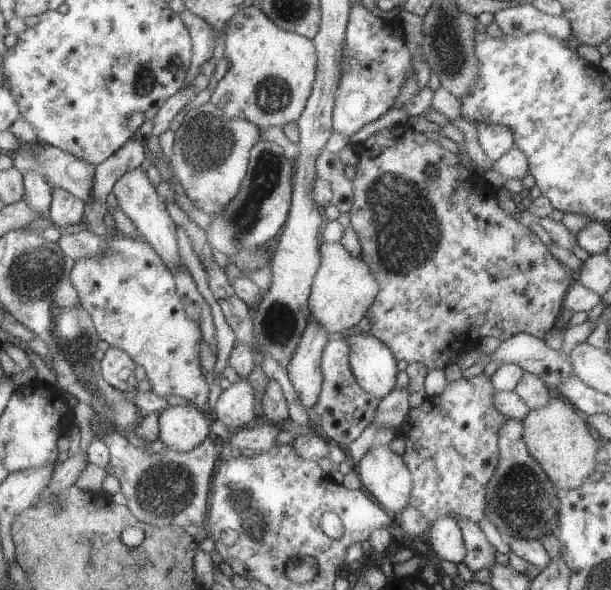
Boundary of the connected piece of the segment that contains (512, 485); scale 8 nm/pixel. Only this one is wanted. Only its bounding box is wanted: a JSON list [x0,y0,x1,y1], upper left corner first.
[486,420,558,539]

